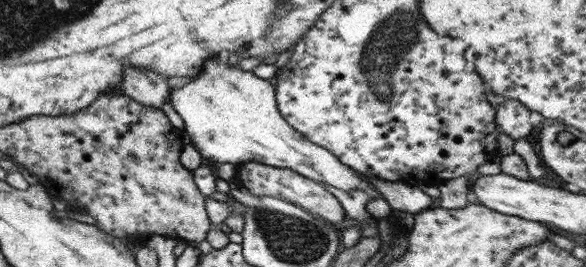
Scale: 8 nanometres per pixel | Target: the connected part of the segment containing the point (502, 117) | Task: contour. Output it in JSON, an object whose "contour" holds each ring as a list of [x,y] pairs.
{"contour":[[[504,98],[504,102],[497,107],[495,114],[497,125],[500,126],[503,133],[509,135],[513,140],[526,138],[533,128],[529,122],[531,110],[517,100]]]}

